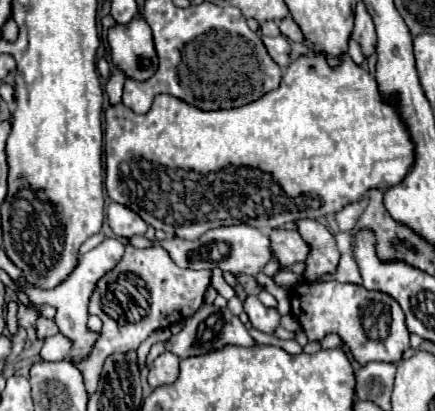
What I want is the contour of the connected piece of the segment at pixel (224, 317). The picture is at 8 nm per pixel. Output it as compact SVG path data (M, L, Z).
M202 304L190 318L186 318L186 326L182 328L180 334L170 336L164 346L166 350L174 352L178 358L188 358L188 356L198 356L206 354L210 350L222 348L226 344L236 344L236 346L254 346L254 338L248 334L246 326L240 322L238 316L234 316L228 308L216 308L214 304Z

